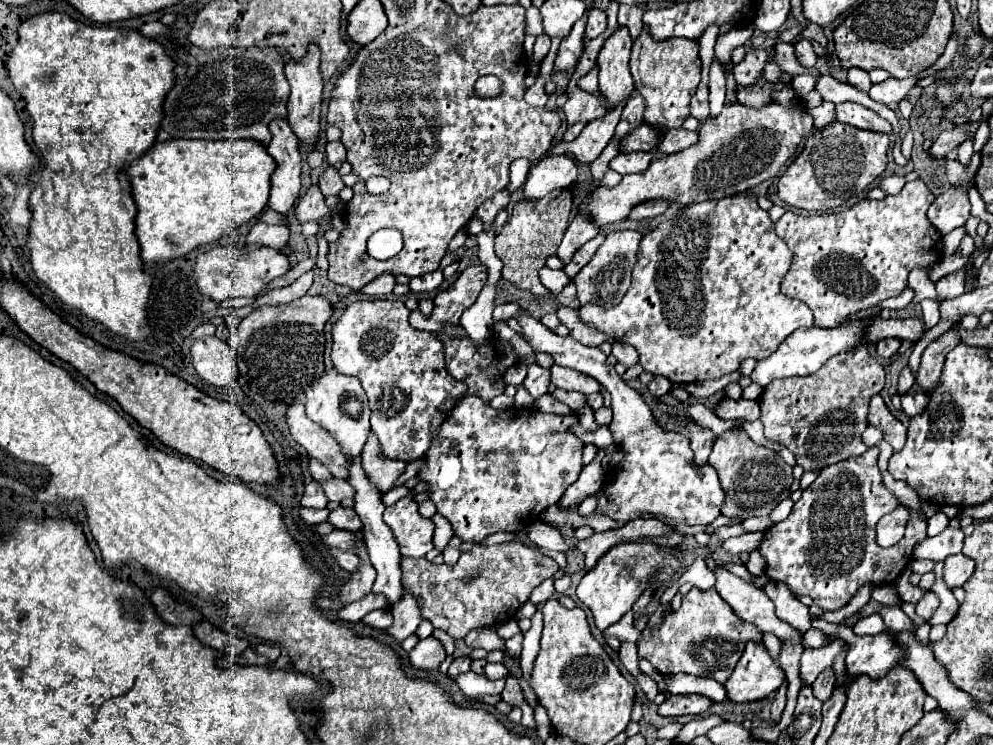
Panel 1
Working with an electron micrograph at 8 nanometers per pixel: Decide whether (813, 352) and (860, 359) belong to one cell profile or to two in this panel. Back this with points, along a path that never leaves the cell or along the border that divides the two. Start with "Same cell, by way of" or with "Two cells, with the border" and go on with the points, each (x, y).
Two cells, with the border (764, 388), (777, 379), (794, 376), (808, 377), (813, 373), (817, 373), (831, 357), (839, 353), (854, 351), (859, 345), (866, 345)

